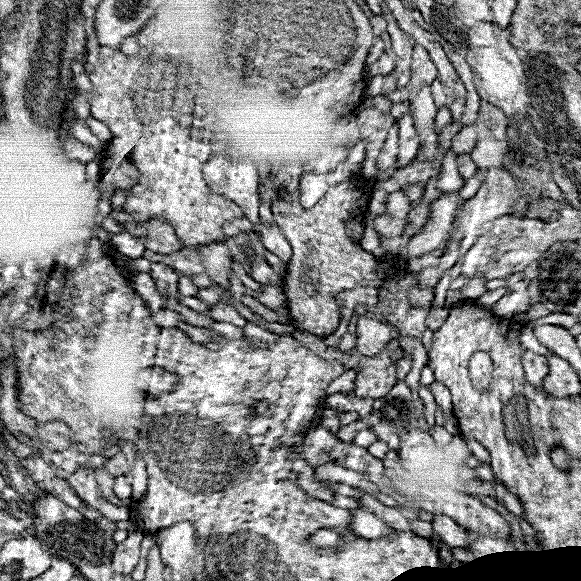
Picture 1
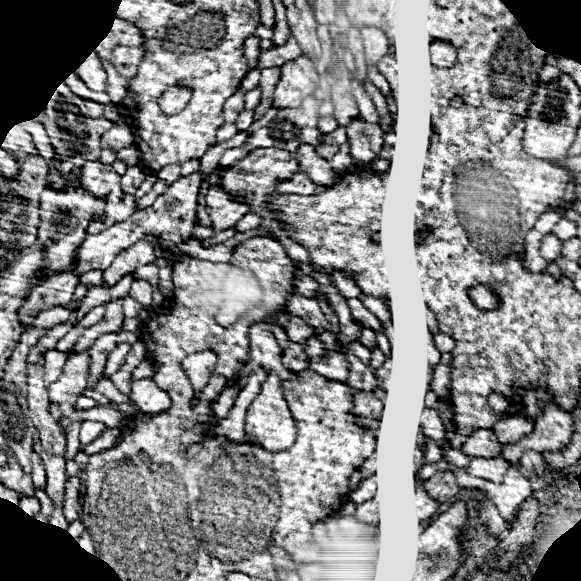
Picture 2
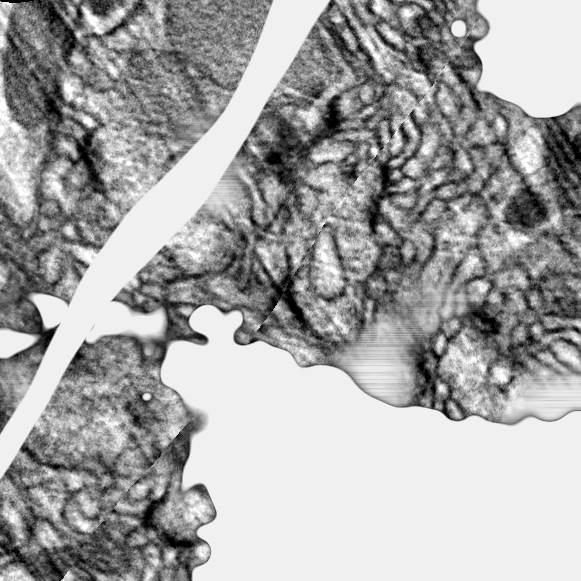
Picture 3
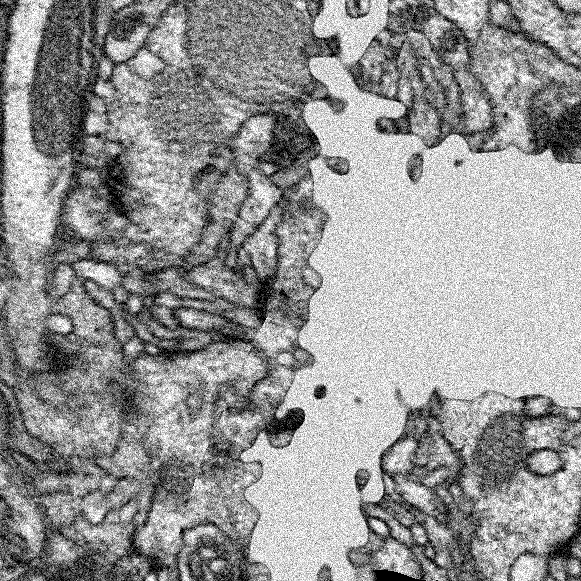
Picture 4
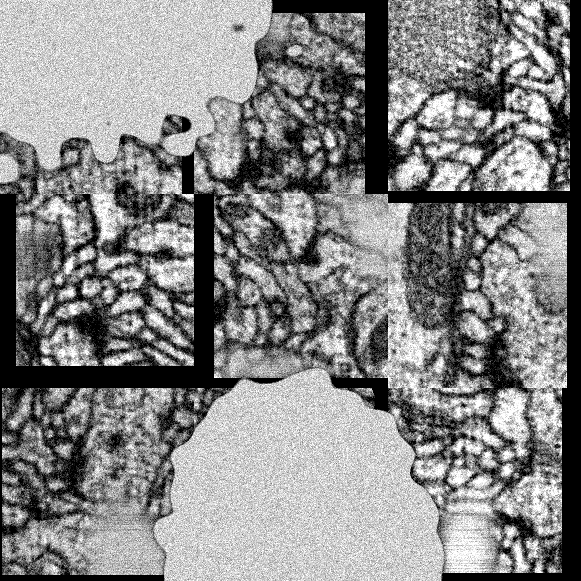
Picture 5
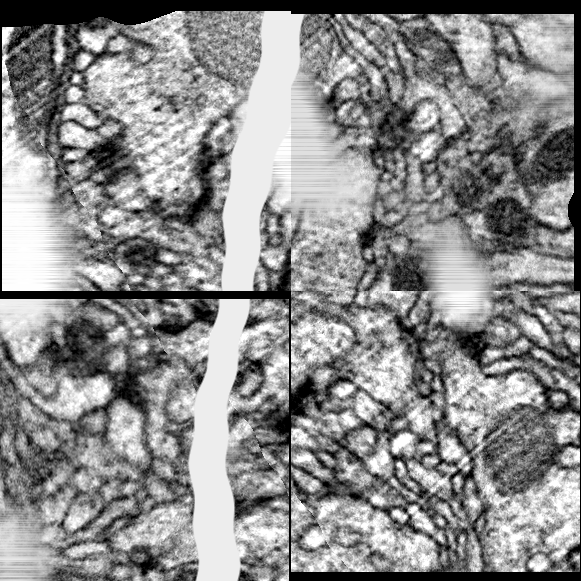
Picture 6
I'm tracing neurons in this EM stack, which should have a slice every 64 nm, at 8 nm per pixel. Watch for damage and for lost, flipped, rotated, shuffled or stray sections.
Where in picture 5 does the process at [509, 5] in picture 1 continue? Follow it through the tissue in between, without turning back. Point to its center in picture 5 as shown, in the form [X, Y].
[329, 219]

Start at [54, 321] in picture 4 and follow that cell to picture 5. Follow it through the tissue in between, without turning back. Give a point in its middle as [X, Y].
[255, 131]

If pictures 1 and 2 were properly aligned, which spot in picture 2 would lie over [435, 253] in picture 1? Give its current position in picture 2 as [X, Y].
[134, 237]

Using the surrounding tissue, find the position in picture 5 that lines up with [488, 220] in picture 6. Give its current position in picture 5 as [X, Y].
[121, 195]

